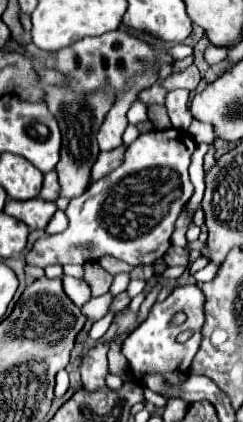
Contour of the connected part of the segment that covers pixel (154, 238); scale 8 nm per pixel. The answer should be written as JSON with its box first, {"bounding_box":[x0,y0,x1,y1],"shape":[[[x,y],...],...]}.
{"bounding_box":[27,129,195,267],"shape":[[[155,129],[155,131],[141,133],[127,147],[121,167],[117,167],[103,179],[93,181],[81,197],[71,199],[65,211],[69,217],[69,227],[63,233],[45,235],[37,239],[33,249],[27,255],[27,263],[37,265],[37,267],[47,267],[53,263],[59,263],[59,265],[87,263],[87,261],[97,261],[103,255],[111,255],[129,265],[155,263],[157,259],[161,259],[171,247],[171,233],[173,233],[175,219],[181,207],[193,195],[193,183],[189,181],[189,173],[187,173],[193,151],[195,151],[195,141],[187,131],[179,131],[179,129],[157,131]]]}

